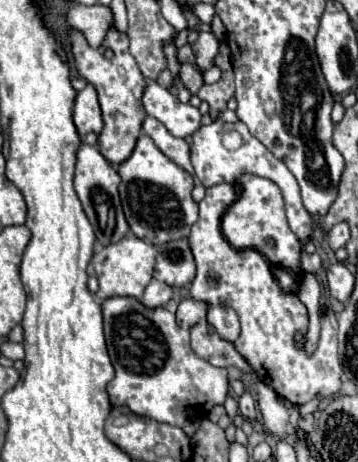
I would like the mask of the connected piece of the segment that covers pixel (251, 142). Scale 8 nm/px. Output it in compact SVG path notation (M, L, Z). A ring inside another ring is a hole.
M213 120L207 126L201 126L195 134L193 134L193 146L191 146L191 164L195 170L195 176L199 178L199 182L205 188L211 188L215 184L235 184L243 174L255 174L261 178L267 178L271 182L275 182L283 194L285 200L285 210L287 210L287 220L289 220L289 228L295 232L295 236L299 238L301 244L305 244L313 232L313 222L309 212L305 212L305 206L301 202L301 194L299 194L299 184L295 180L295 176L287 170L287 166L277 160L255 136L251 136L251 132L245 128L243 122L235 122L235 124L225 124L221 120ZM229 130L237 130L243 136L243 144L237 150L227 150L221 144L221 138L225 132Z

